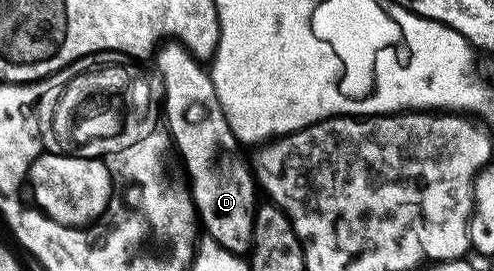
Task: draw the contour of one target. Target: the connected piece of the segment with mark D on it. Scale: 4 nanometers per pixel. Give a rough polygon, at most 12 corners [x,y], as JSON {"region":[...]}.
{"region":[[158,47],[166,129],[201,229],[228,252],[254,240],[256,179],[210,71]]}

